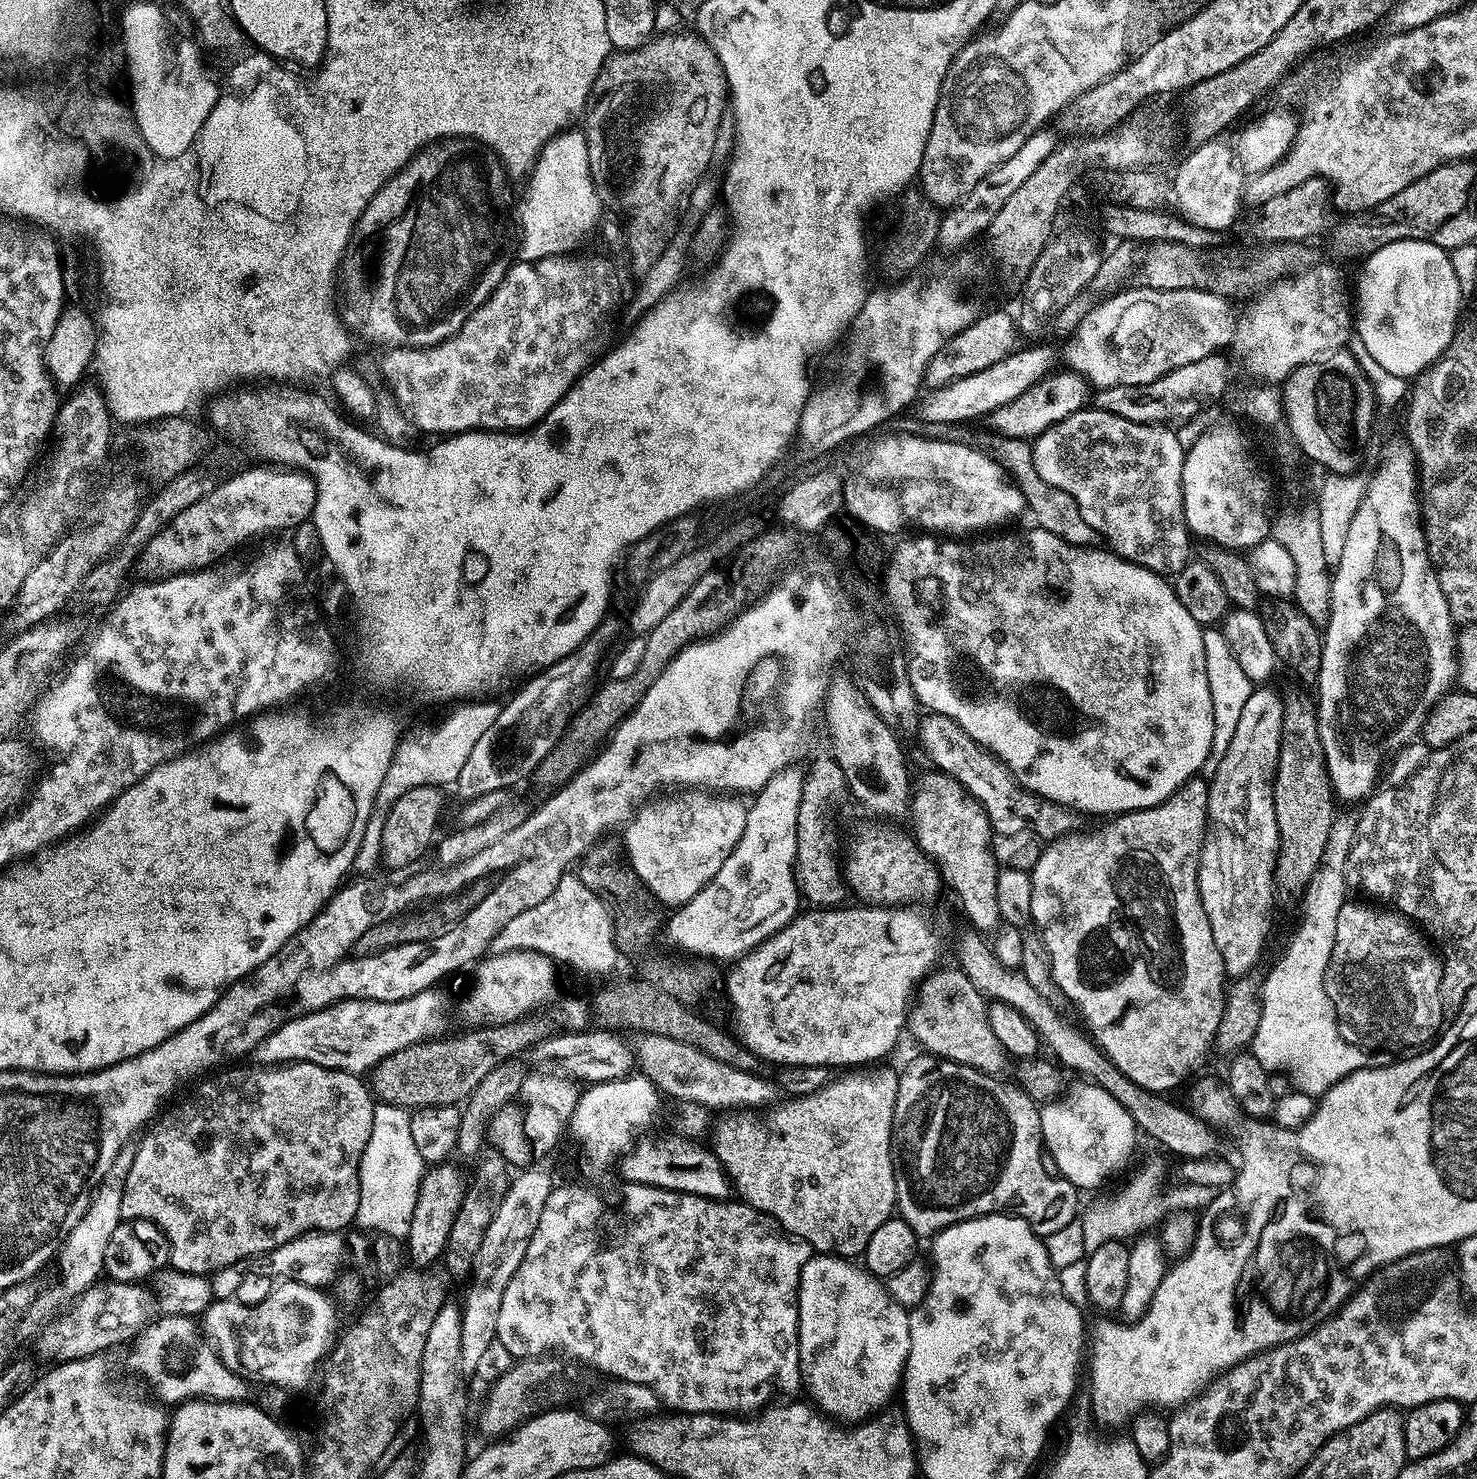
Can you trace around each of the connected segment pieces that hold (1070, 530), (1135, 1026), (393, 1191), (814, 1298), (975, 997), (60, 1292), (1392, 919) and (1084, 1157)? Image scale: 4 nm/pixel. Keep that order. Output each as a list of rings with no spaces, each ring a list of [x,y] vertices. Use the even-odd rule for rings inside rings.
[[[999,437],[996,444],[995,455],[1004,469],[1009,472],[1013,481],[1023,494],[1025,507],[1031,512],[1031,525],[1036,528],[1044,529],[1048,533],[1062,538],[1067,544],[1078,548],[1097,547],[1102,540],[1094,526],[1083,518],[1081,510],[1078,509],[1077,502],[1070,494],[1058,490],[1057,487],[1050,486],[1048,482],[1037,472],[1033,464],[1032,444],[1028,440]]]
[[[1193,778],[1188,780],[1180,789],[1170,798],[1166,798],[1161,804],[1155,804],[1152,808],[1140,808],[1136,812],[1125,812],[1117,815],[1115,818],[1109,819],[1108,824],[1101,832],[1086,832],[1082,836],[1077,834],[1069,834],[1060,837],[1043,845],[1037,862],[1031,868],[1030,875],[1032,878],[1033,893],[1030,896],[1030,910],[1032,911],[1031,923],[1036,923],[1038,937],[1044,944],[1045,950],[1049,954],[1050,966],[1052,967],[1053,980],[1060,988],[1060,995],[1065,1001],[1067,999],[1074,1007],[1080,1011],[1080,1016],[1084,1019],[1083,1027],[1086,1029],[1089,1037],[1098,1034],[1098,1038],[1091,1038],[1093,1042],[1104,1052],[1106,1058],[1110,1062],[1114,1062],[1114,1066],[1126,1074],[1126,1078],[1130,1078],[1130,1082],[1134,1082],[1138,1086],[1142,1086],[1147,1092],[1157,1094],[1168,1094],[1171,1088],[1176,1088],[1196,1067],[1200,1064],[1200,1059],[1204,1055],[1209,1055],[1212,1039],[1218,1030],[1218,1022],[1222,1022],[1222,1010],[1224,1009],[1224,997],[1226,995],[1226,977],[1224,975],[1224,963],[1222,962],[1222,954],[1218,954],[1218,946],[1214,946],[1214,934],[1210,930],[1210,918],[1206,918],[1206,910],[1202,906],[1202,898],[1200,897],[1200,887],[1198,886],[1198,874],[1200,873],[1200,852],[1204,848],[1204,838],[1208,830],[1208,785],[1207,779]],[[1116,890],[1118,892],[1144,892],[1142,900],[1144,900],[1144,908],[1158,908],[1158,920],[1162,922],[1162,938],[1164,938],[1164,952],[1152,952],[1156,956],[1150,958],[1162,958],[1160,962],[1148,962],[1146,966],[1146,974],[1150,976],[1150,980],[1144,978],[1144,982],[1126,982],[1124,978],[1128,978],[1126,974],[1122,974],[1118,970],[1120,976],[1112,978],[1112,966],[1108,970],[1108,958],[1094,958],[1094,954],[1090,954],[1088,946],[1094,948],[1098,946],[1098,942],[1102,938],[1096,938],[1096,930],[1100,926],[1106,926],[1106,922],[1112,918],[1112,904],[1116,906]]]
[[[377,1103],[370,1142],[366,1142],[360,1163],[360,1197],[354,1221],[357,1229],[380,1232],[376,1234],[384,1238],[407,1237],[426,1171],[422,1154],[418,1154],[418,1146],[414,1146],[410,1135],[411,1121],[411,1115],[398,1105]]]
[[[814,1254],[802,1266],[798,1290],[798,1358],[803,1391],[813,1396],[815,1405],[826,1414],[862,1422],[879,1413],[901,1387],[910,1354],[910,1322],[909,1309],[899,1305],[871,1272],[852,1264],[855,1263],[848,1258]]]
[[[953,968],[935,971],[925,979],[918,990],[916,1003],[909,1011],[907,1031],[929,1055],[970,1065],[988,1075],[1001,1075],[1010,1058],[990,1026],[989,1003],[963,969]]]
[[[125,1146],[118,1158],[110,1166],[110,1170],[102,1178],[102,1182],[96,1187],[92,1194],[92,1205],[78,1218],[78,1226],[70,1230],[68,1236],[63,1237],[58,1255],[55,1257],[54,1264],[60,1267],[60,1281],[53,1288],[37,1291],[32,1299],[32,1304],[27,1309],[27,1315],[41,1316],[44,1322],[51,1321],[53,1317],[61,1311],[60,1307],[64,1303],[75,1301],[92,1284],[101,1279],[104,1272],[104,1255],[106,1246],[109,1245],[110,1238],[113,1237],[114,1230],[118,1228],[122,1221],[120,1211],[122,1210],[122,1194],[124,1193],[124,1183],[126,1174],[130,1174],[130,1162],[134,1162],[135,1147]]]
[[[1349,898],[1345,900],[1342,910],[1338,910],[1338,934],[1334,934],[1334,950],[1330,954],[1330,962],[1324,975],[1324,989],[1326,994],[1330,994],[1330,1002],[1336,1011],[1336,1025],[1342,1038],[1346,1038],[1346,1042],[1372,1054],[1375,1052],[1400,1052],[1403,1048],[1412,1048],[1408,1050],[1419,1049],[1421,1046],[1427,1045],[1441,1031],[1446,1020],[1442,1006],[1442,994],[1440,993],[1442,974],[1444,973],[1441,957],[1438,955],[1437,949],[1426,939],[1425,933],[1408,917],[1403,916],[1401,912],[1397,912],[1391,906],[1381,906],[1376,902],[1364,903],[1368,904],[1359,904],[1355,898]]]
[[[1080,1082],[1070,1092],[1040,1108],[1040,1139],[1054,1168],[1056,1163],[1055,1171],[1063,1179],[1069,1180],[1077,1190],[1096,1188],[1131,1156],[1138,1129],[1118,1098],[1106,1094],[1102,1086]]]

